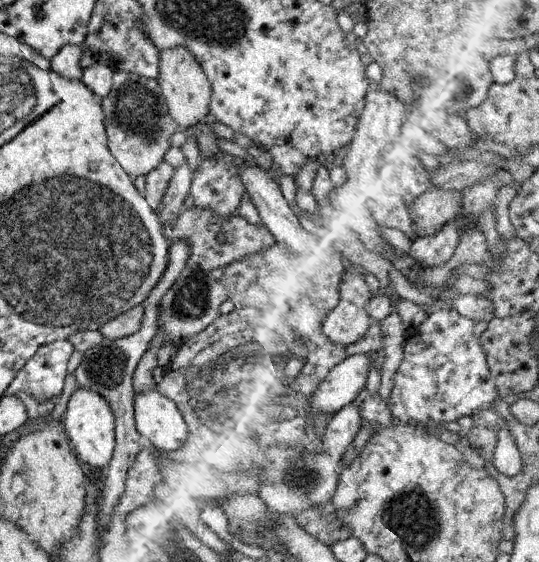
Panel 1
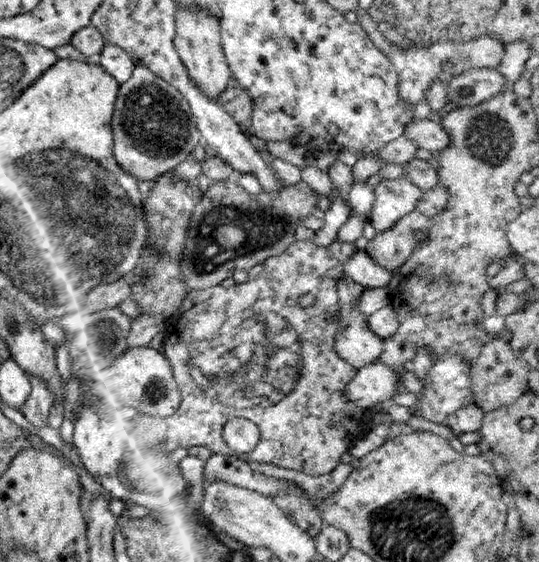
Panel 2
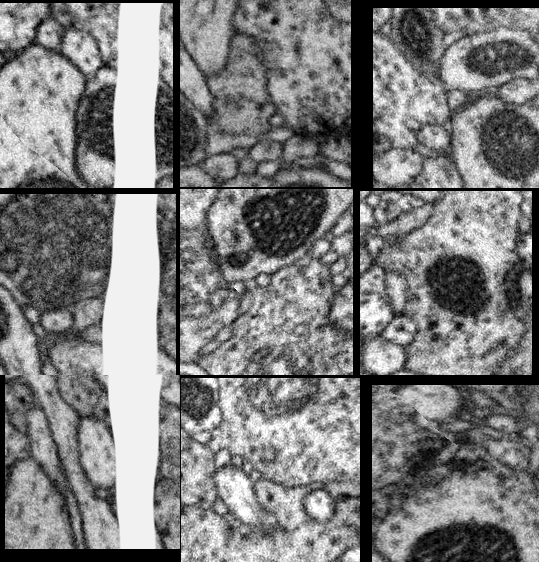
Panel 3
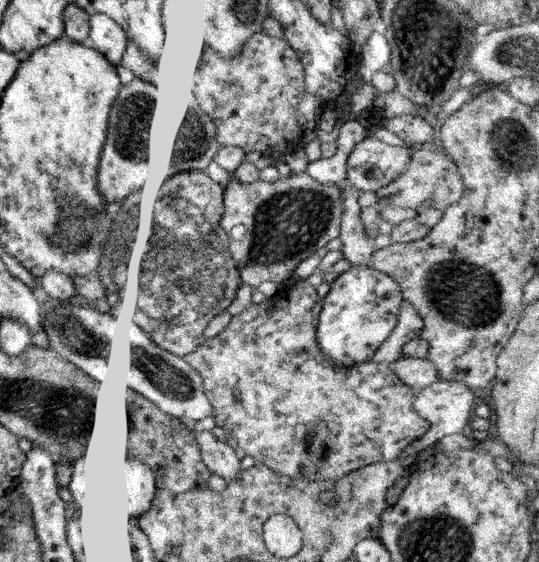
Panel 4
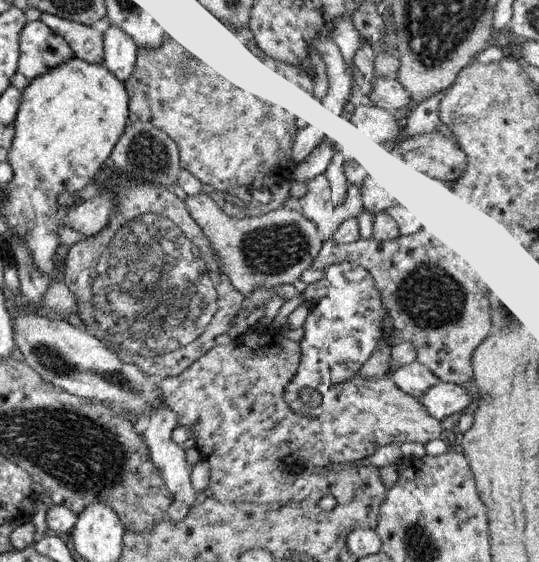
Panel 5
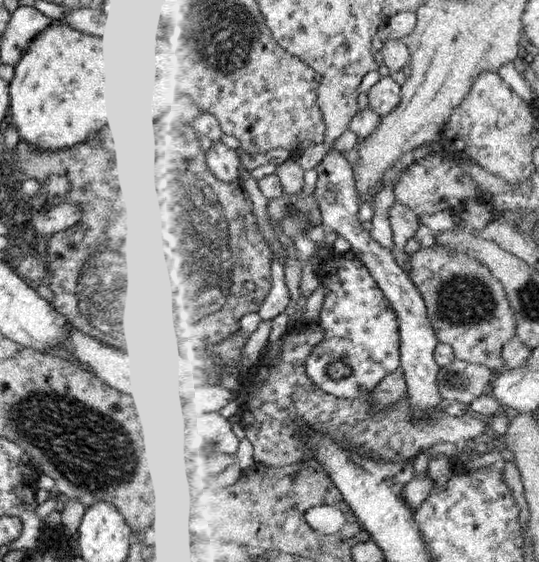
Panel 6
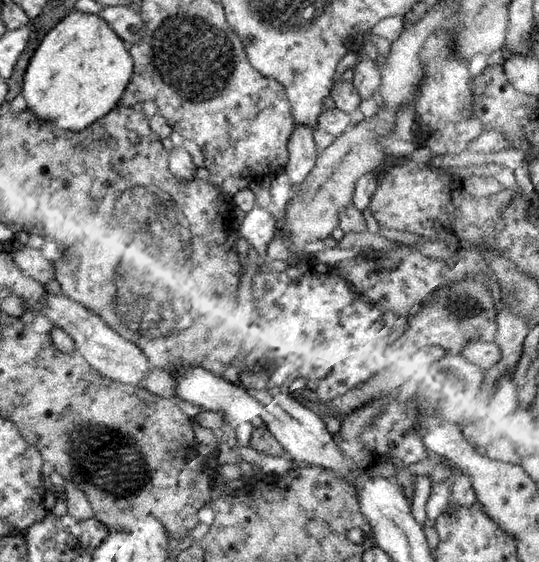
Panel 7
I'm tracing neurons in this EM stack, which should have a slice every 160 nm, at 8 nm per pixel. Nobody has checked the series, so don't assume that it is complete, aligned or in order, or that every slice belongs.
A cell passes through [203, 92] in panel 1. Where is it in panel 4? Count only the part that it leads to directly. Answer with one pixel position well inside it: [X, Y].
[232, 6]

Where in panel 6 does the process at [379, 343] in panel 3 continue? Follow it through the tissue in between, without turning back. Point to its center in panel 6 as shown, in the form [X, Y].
[459, 380]

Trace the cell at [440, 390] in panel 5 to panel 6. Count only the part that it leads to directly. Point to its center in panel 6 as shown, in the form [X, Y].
[522, 389]

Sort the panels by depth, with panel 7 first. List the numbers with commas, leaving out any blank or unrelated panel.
7, 6, 5, 4, 3, 2, 1

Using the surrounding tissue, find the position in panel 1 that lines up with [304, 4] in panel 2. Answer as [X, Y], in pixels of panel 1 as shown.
[291, 7]

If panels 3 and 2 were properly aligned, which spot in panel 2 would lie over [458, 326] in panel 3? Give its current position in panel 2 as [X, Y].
[444, 324]

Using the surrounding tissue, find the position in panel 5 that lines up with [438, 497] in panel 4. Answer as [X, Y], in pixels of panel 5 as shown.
[418, 490]

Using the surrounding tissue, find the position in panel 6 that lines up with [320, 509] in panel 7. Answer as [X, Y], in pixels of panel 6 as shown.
[313, 505]

